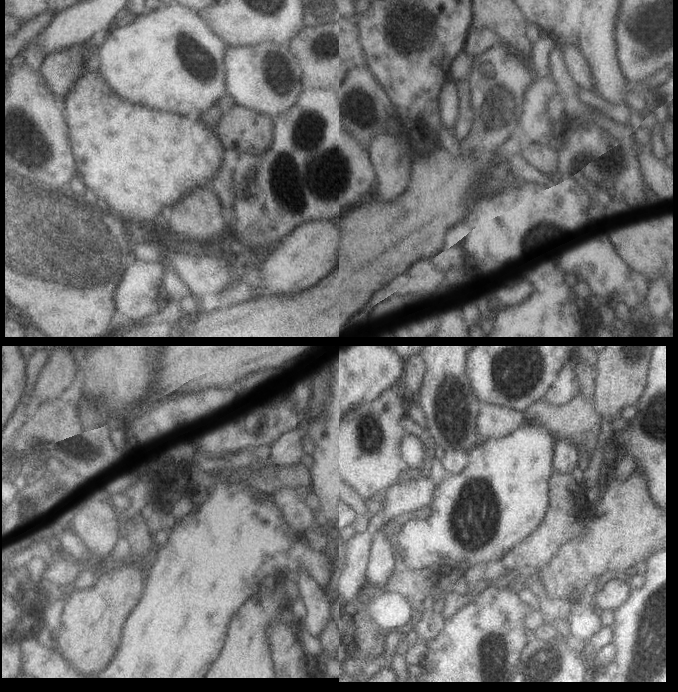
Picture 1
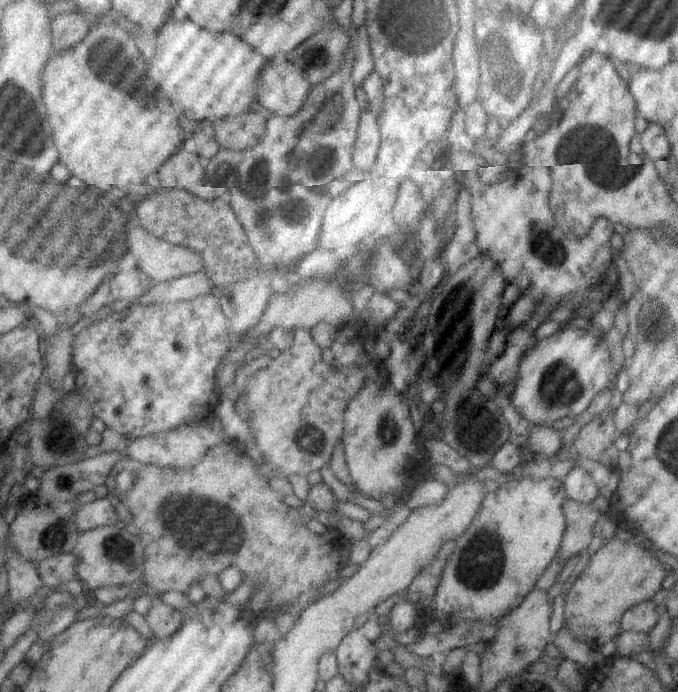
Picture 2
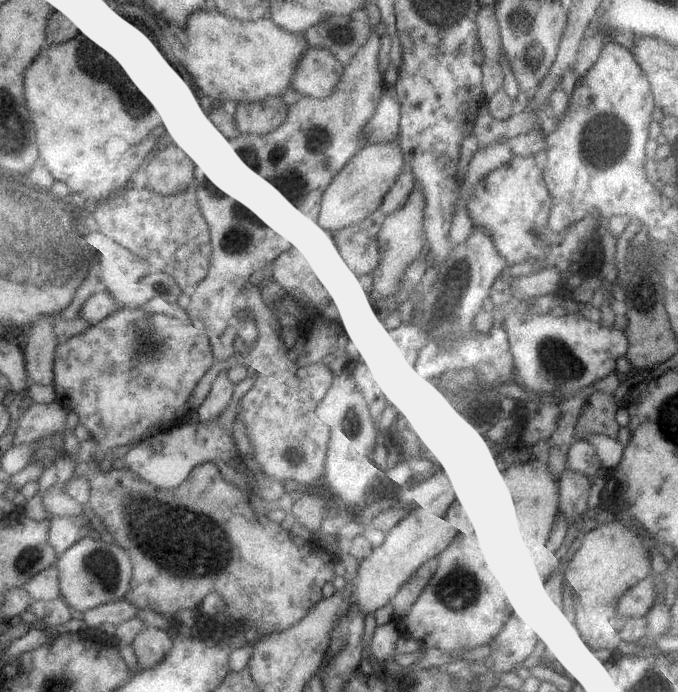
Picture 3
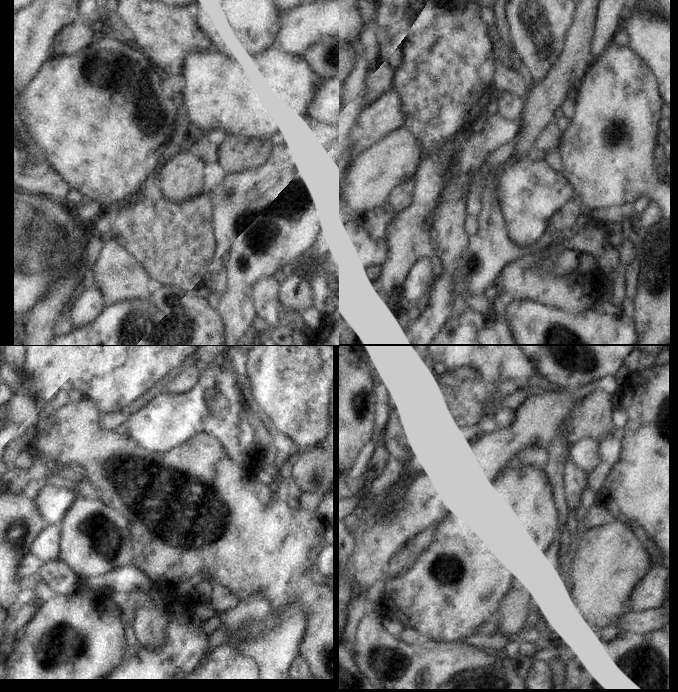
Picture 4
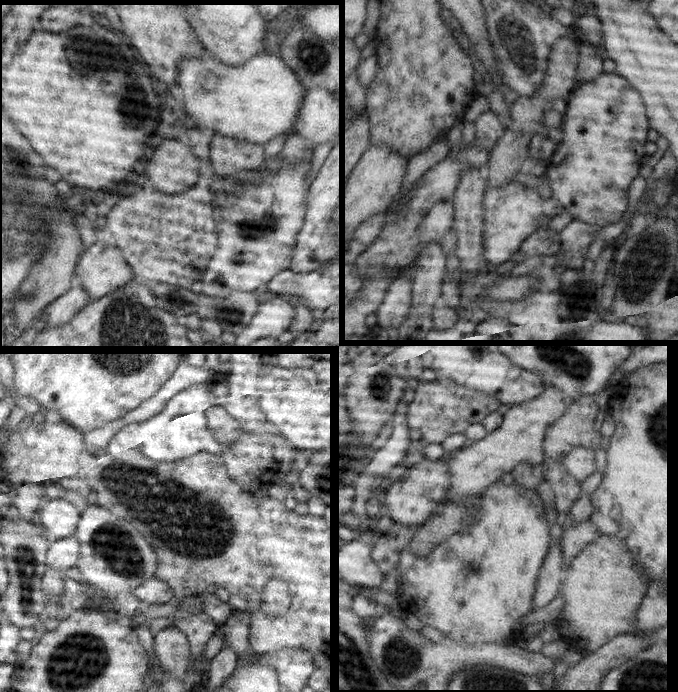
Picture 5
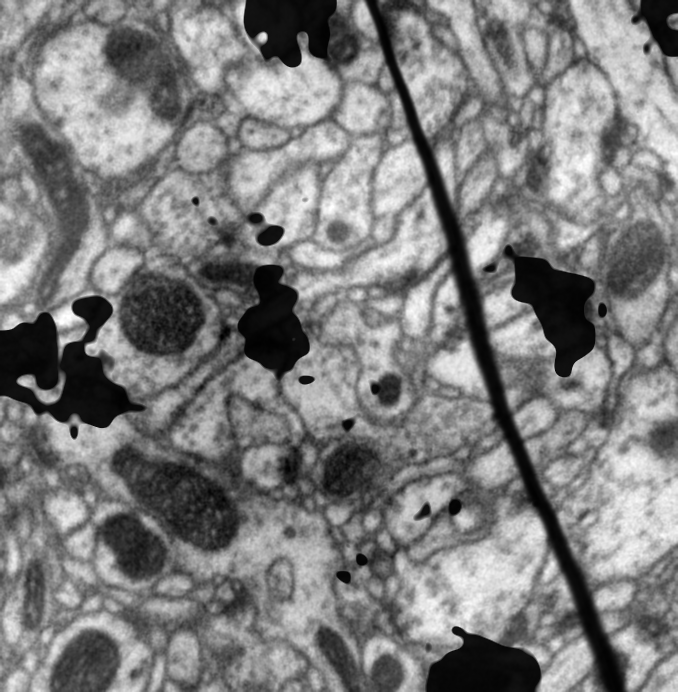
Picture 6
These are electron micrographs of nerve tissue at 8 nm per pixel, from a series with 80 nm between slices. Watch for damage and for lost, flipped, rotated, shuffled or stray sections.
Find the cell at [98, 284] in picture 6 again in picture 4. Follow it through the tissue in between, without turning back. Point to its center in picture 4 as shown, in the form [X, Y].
[118, 275]

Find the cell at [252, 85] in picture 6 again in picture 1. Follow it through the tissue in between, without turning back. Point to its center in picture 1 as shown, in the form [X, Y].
[170, 60]

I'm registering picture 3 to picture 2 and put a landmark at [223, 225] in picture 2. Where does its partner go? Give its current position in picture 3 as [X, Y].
[188, 228]

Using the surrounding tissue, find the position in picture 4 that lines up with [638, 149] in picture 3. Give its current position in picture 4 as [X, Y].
[649, 141]

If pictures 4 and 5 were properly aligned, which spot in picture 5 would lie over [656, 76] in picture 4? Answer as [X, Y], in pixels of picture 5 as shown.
[644, 102]

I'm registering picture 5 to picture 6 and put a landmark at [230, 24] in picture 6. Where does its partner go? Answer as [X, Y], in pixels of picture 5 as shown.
[193, 28]

